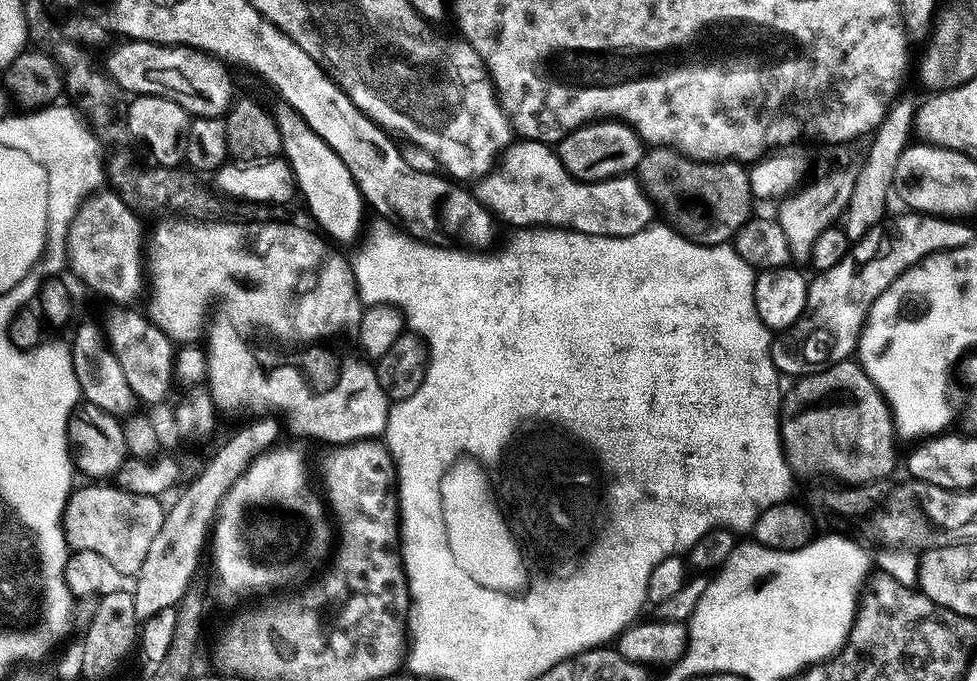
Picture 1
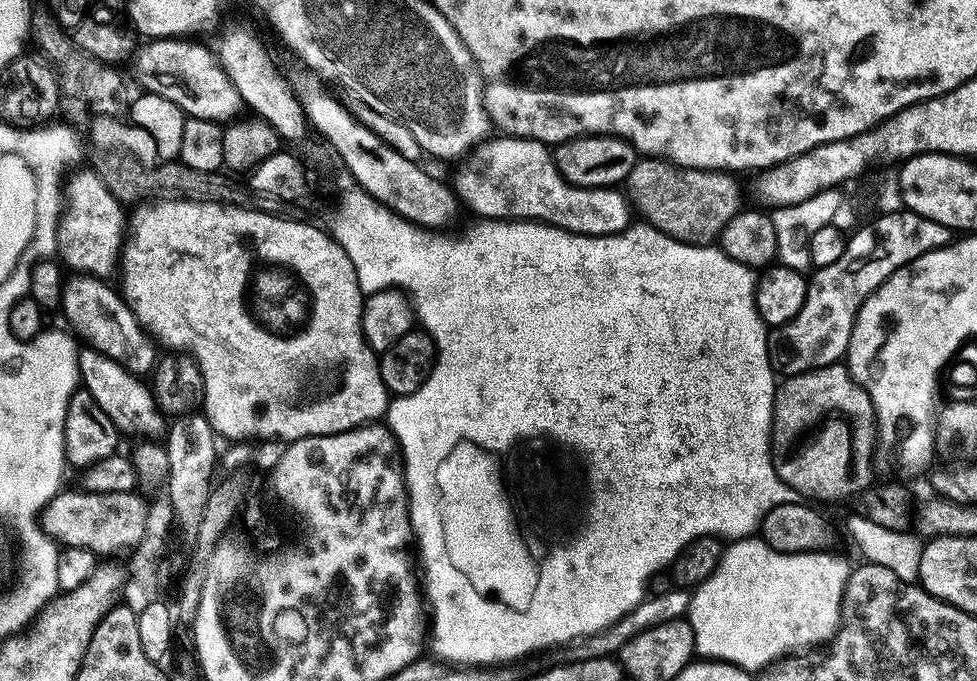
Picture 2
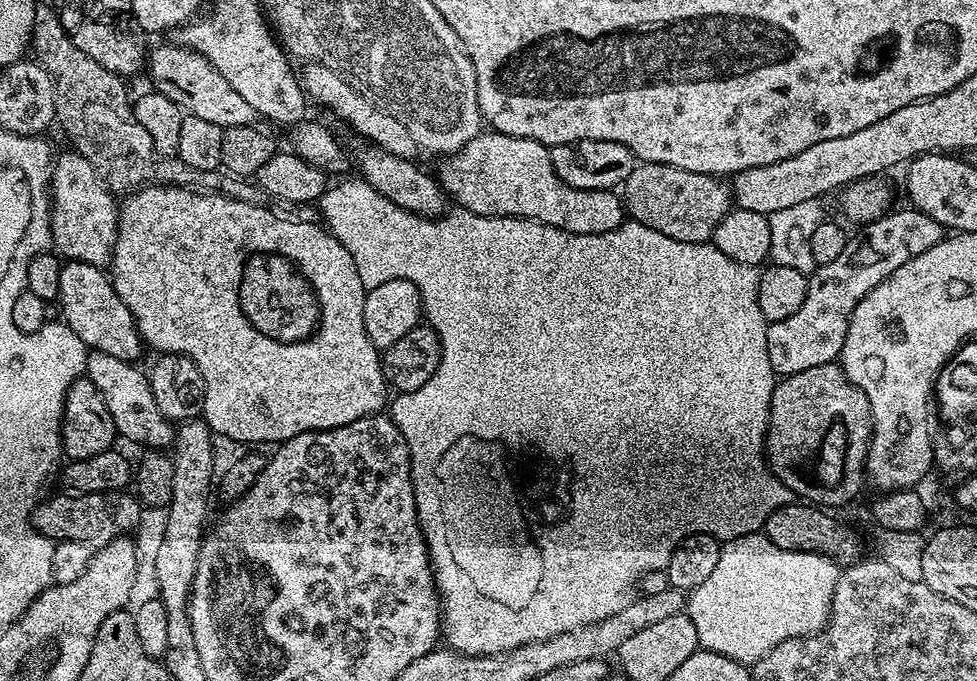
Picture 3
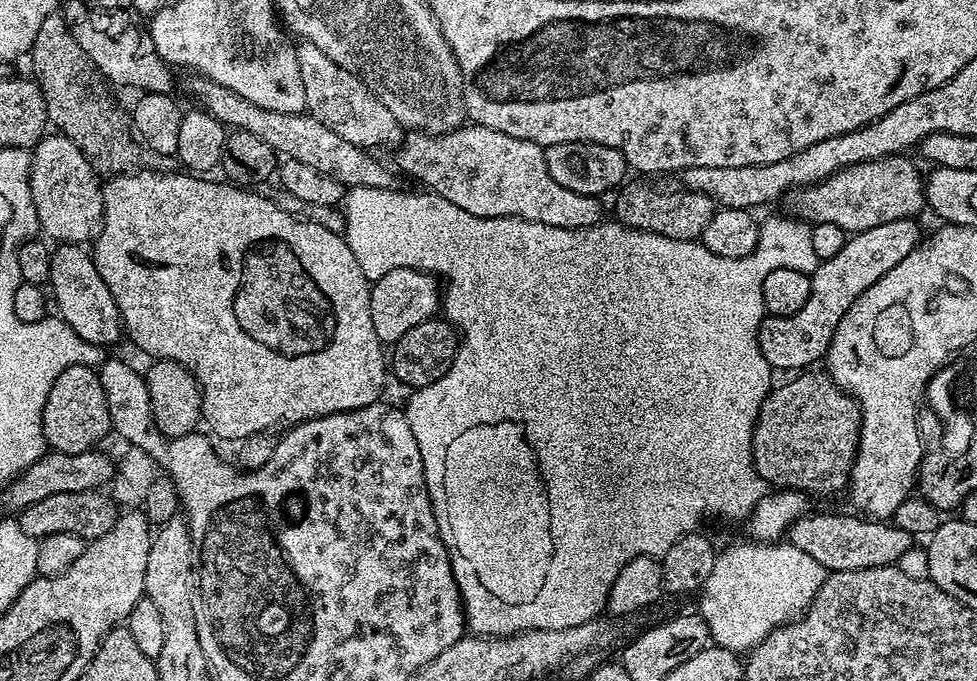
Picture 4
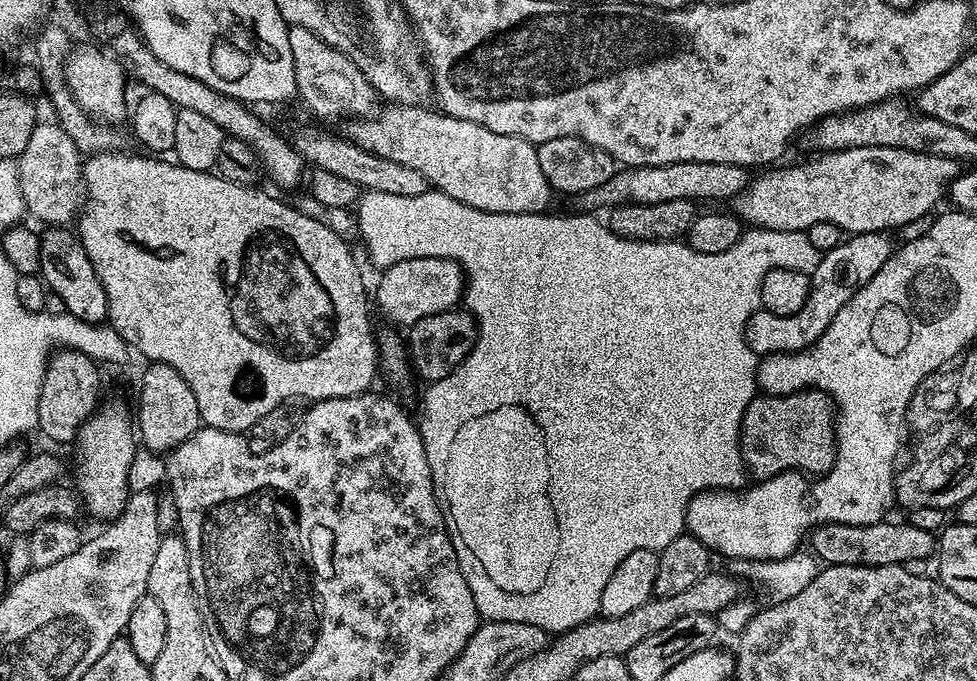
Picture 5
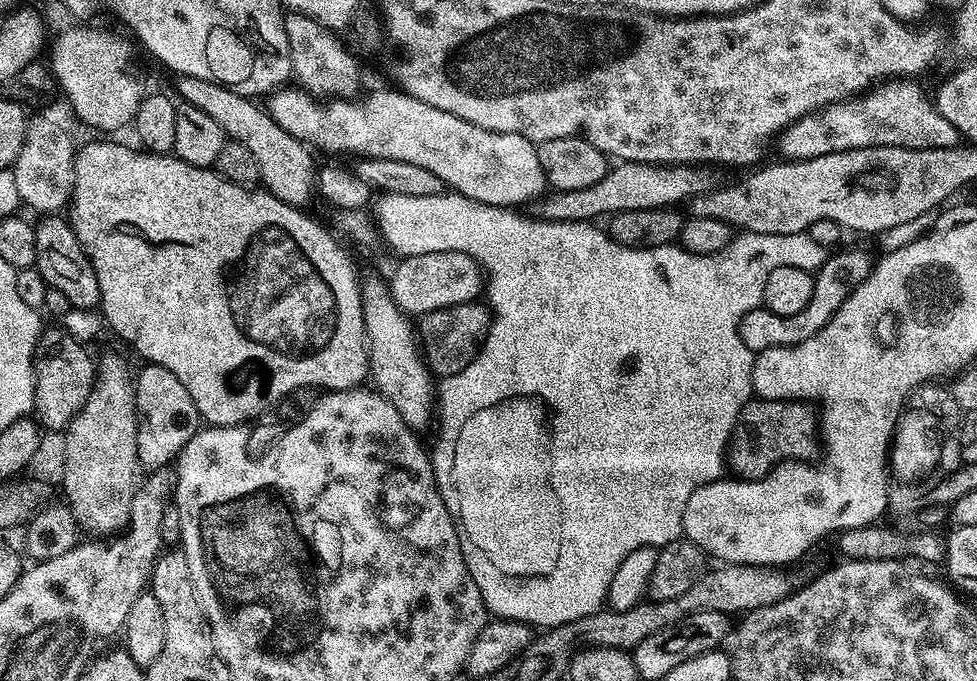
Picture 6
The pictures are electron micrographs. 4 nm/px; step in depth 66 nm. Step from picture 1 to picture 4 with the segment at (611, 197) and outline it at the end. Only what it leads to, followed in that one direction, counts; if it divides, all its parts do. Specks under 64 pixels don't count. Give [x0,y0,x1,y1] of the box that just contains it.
[395,123,601,228]

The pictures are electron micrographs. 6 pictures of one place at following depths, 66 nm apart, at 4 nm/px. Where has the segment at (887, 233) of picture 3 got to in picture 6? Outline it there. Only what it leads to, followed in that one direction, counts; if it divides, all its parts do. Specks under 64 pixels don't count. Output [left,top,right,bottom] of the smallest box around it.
[738,251,873,353]

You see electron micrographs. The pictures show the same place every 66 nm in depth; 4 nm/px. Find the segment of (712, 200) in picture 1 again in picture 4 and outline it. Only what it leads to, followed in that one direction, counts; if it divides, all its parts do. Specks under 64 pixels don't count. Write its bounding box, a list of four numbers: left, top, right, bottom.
[615,179,717,241]

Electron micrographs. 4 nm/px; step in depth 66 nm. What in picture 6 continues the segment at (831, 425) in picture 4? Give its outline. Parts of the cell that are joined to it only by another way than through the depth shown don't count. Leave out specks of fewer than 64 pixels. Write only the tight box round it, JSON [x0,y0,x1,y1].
[726,398,818,480]

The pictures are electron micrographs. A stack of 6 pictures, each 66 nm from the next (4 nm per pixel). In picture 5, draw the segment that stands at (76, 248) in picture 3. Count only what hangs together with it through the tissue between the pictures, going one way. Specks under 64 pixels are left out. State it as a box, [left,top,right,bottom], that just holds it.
[18,123,82,226]

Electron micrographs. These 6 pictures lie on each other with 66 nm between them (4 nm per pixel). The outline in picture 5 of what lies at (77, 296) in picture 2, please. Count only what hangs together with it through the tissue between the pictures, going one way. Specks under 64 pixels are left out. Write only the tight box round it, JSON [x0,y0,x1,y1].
[39,226,107,325]

